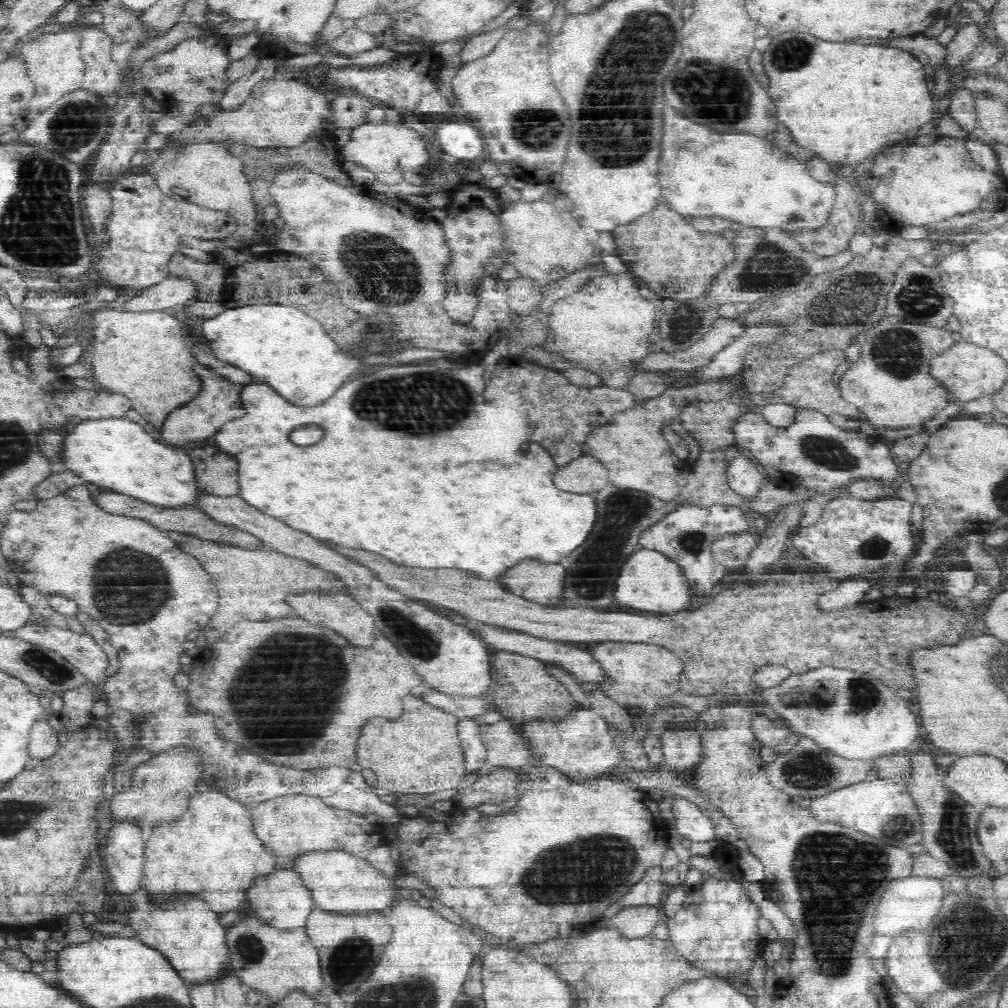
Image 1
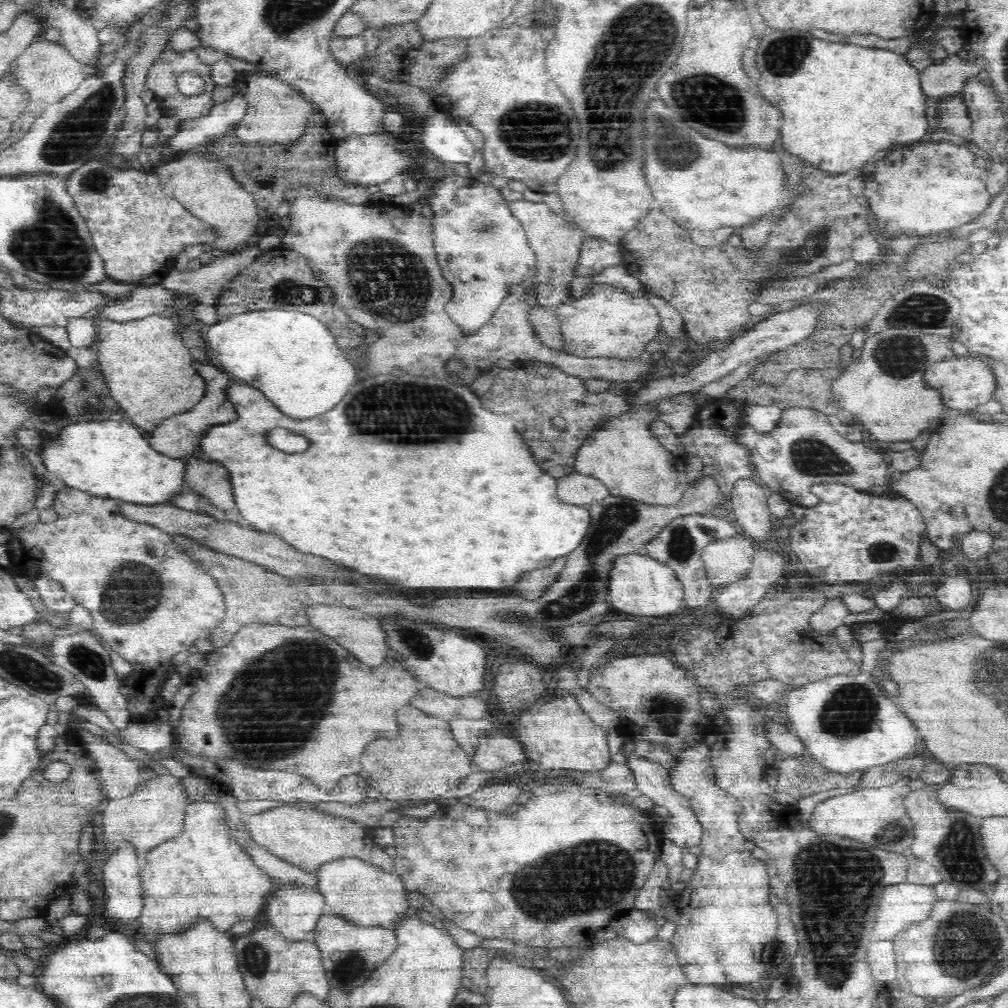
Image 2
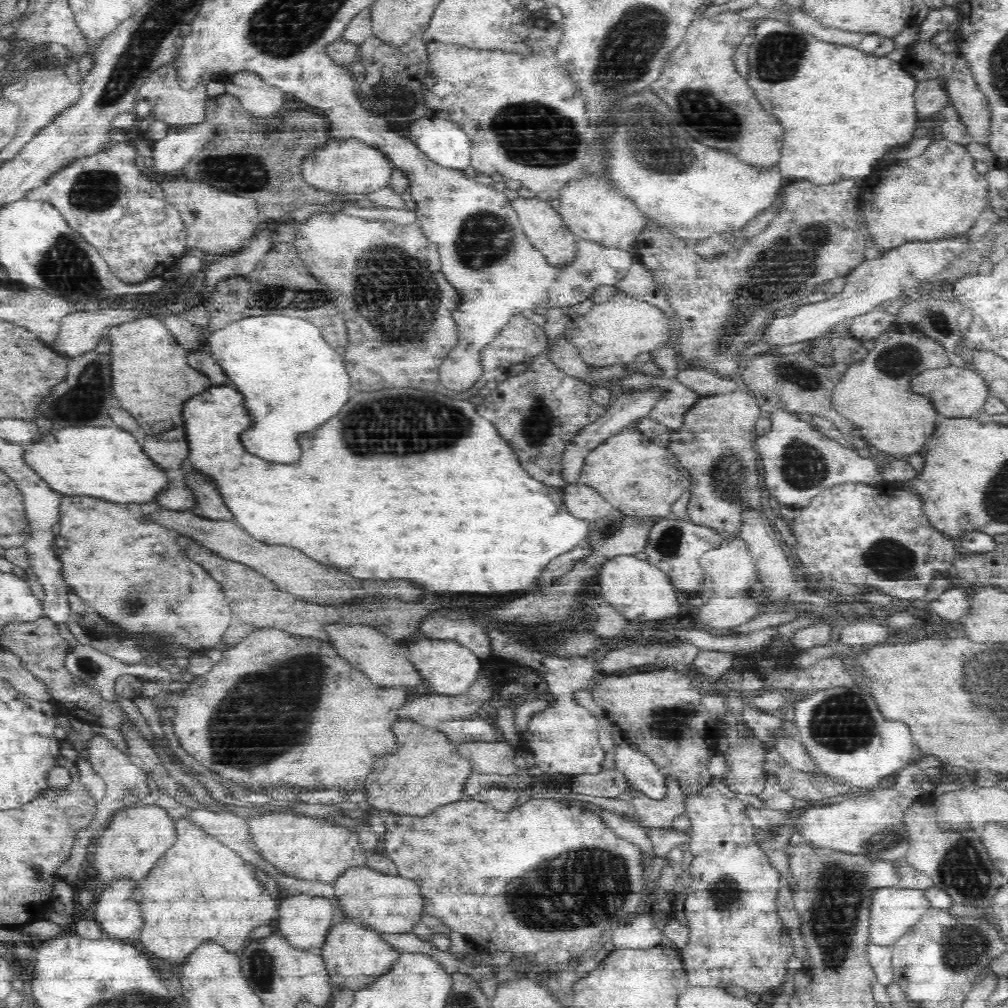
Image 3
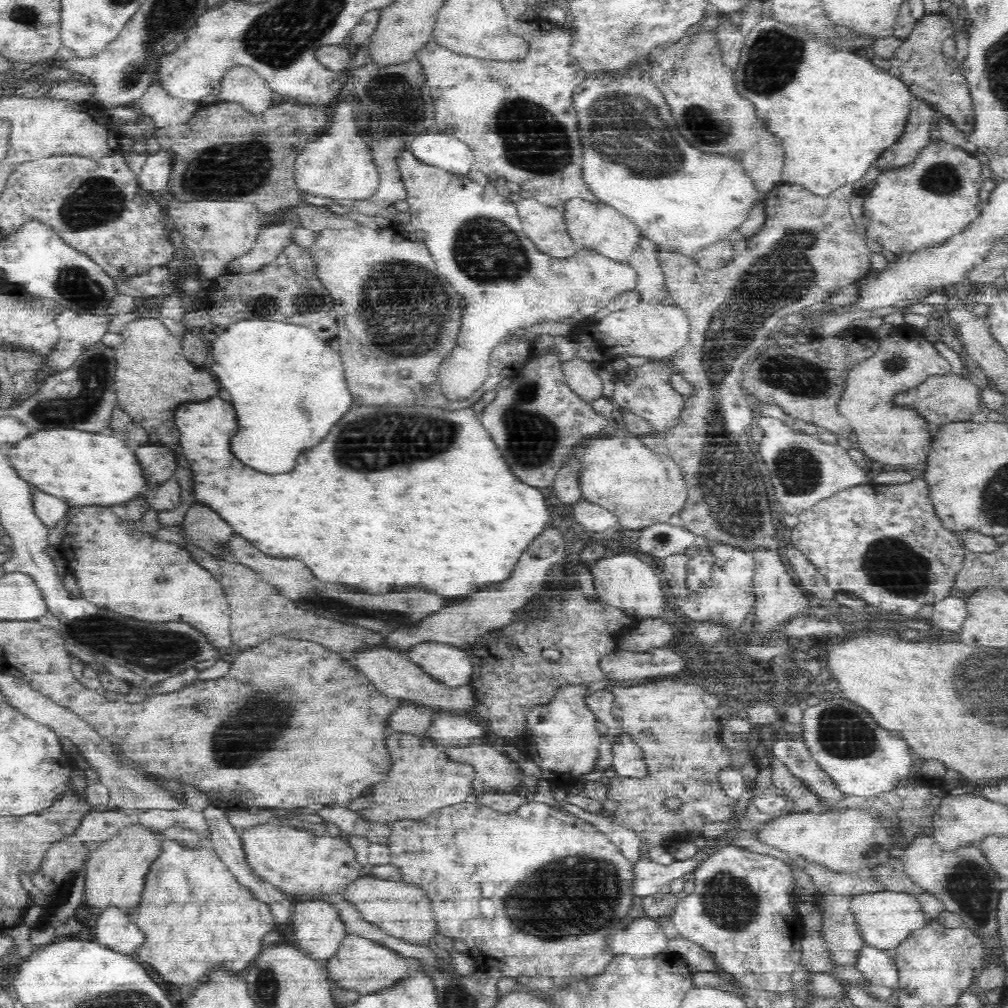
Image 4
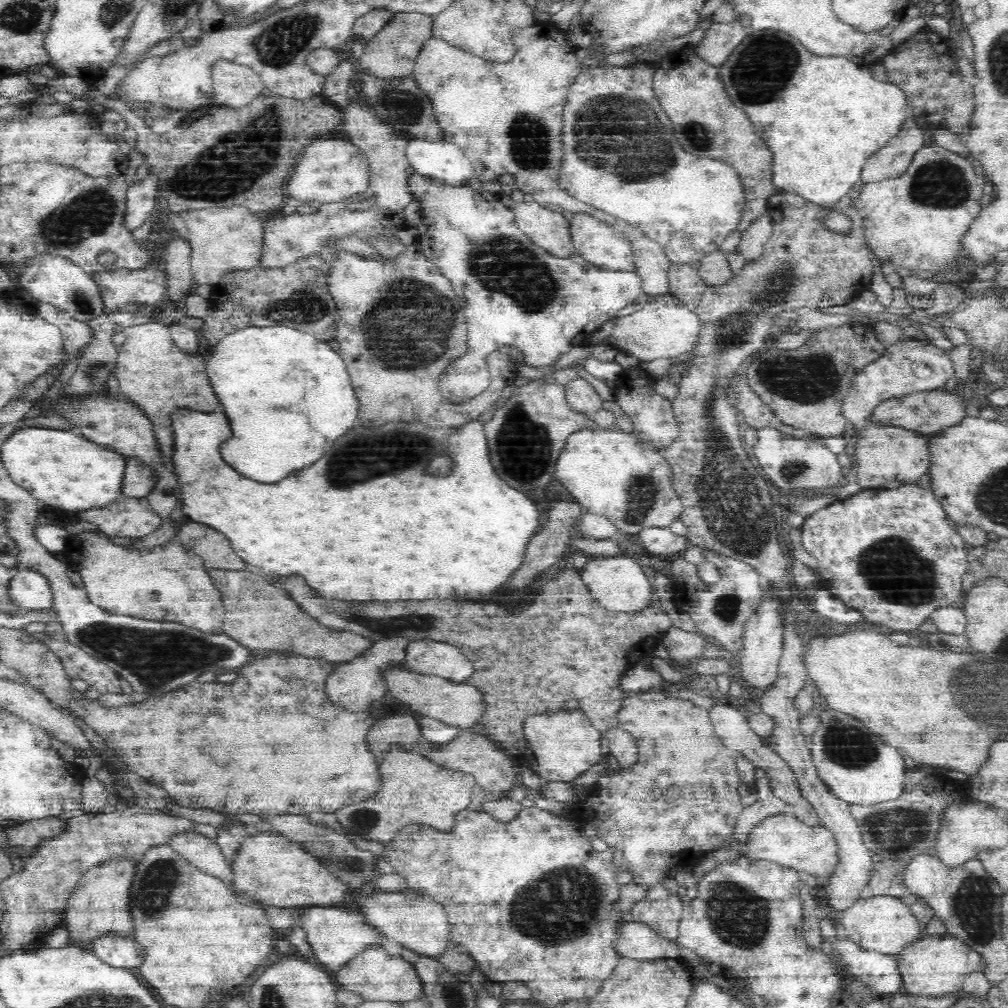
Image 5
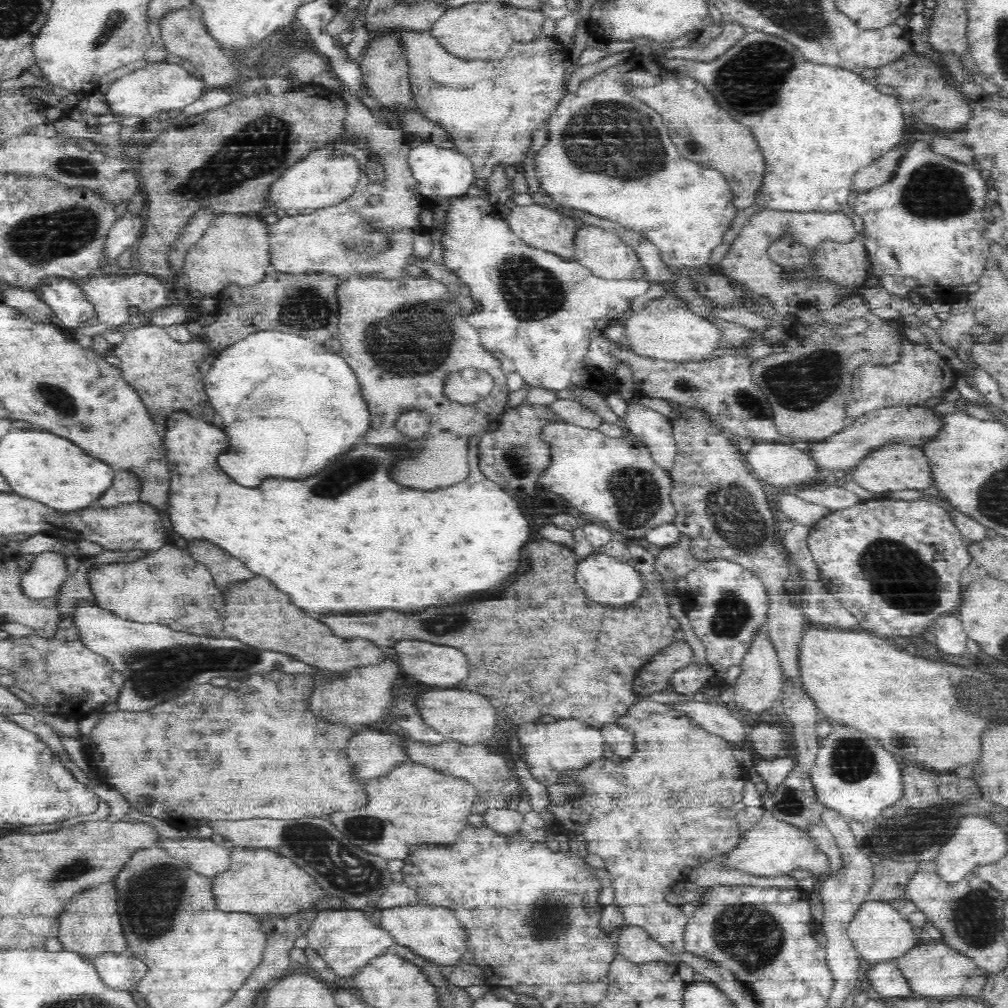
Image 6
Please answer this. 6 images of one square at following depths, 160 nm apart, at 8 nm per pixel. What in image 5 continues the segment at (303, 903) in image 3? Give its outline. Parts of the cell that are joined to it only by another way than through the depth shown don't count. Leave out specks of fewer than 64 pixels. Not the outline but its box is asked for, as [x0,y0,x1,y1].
[297,905,383,971]

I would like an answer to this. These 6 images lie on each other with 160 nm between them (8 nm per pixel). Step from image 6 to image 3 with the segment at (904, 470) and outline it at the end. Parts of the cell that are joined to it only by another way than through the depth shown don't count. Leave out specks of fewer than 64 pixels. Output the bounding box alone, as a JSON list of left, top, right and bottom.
[831,329,950,457]

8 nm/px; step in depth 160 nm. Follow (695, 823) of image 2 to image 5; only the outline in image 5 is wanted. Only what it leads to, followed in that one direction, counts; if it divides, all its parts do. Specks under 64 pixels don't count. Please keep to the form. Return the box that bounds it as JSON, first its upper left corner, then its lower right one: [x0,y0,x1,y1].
[606,726,639,769]

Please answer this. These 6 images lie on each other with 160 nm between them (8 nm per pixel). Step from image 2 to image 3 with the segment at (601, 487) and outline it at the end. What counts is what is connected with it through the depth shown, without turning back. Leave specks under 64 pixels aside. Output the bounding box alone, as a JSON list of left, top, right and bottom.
[563,482,613,520]

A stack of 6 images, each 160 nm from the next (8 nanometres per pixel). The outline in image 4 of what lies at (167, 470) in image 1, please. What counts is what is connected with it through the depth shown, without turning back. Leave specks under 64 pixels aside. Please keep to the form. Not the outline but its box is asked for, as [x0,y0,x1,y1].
[6,428,154,506]

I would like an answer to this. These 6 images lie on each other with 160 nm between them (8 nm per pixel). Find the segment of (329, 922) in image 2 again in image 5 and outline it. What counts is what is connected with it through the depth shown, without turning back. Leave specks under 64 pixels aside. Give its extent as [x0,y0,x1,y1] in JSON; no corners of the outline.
[334,944,422,1000]

